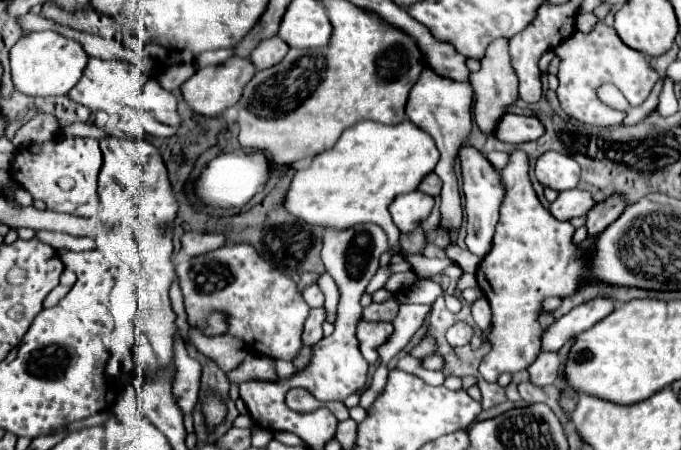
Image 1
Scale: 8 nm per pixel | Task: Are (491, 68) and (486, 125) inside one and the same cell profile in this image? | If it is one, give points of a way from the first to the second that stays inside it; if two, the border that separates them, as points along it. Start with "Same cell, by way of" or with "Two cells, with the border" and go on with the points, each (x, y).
Same cell, by way of (487, 97)

